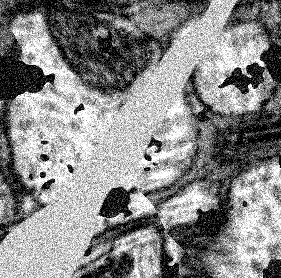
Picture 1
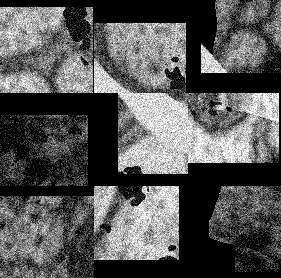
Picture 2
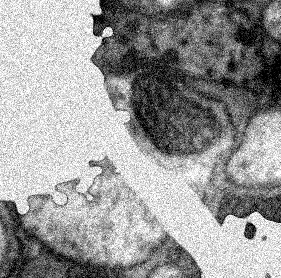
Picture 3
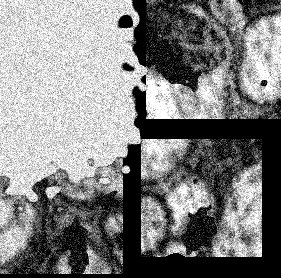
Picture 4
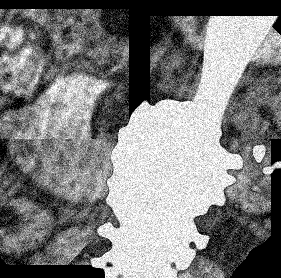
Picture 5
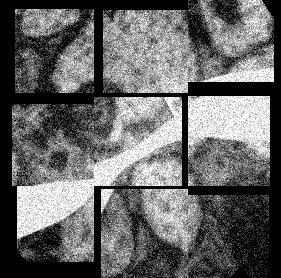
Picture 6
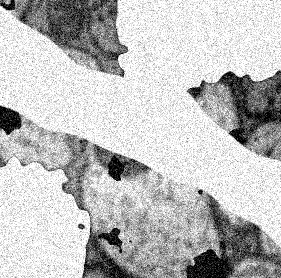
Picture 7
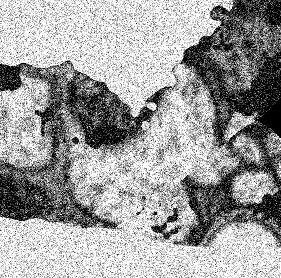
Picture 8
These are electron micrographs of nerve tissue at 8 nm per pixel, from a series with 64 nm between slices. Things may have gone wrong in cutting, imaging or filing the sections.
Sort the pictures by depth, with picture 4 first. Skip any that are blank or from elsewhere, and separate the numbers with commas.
4, 1, 8, 3, 2, 5, 7, 6

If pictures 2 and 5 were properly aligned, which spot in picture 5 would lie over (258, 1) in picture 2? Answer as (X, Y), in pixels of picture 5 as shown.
(17, 31)

